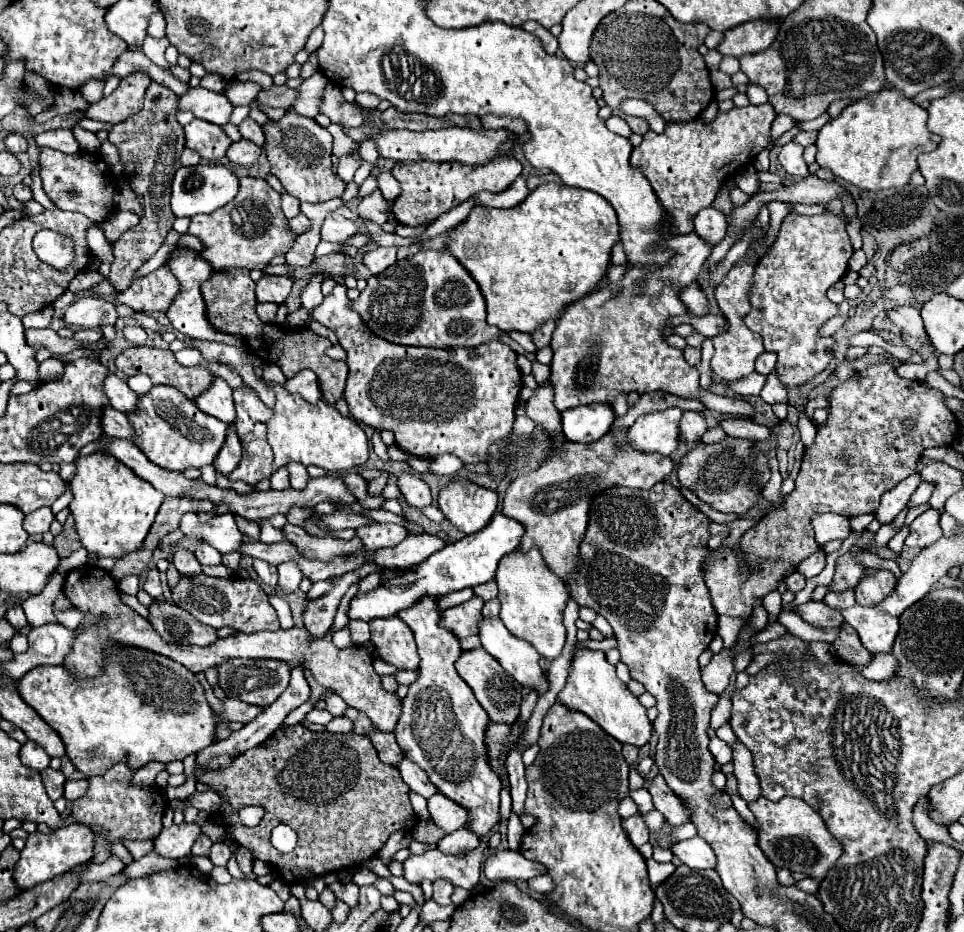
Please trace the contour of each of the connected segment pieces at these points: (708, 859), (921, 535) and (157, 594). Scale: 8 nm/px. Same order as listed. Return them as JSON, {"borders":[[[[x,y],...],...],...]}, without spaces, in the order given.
{"borders":[[[[692,837],[688,841],[678,841],[670,845],[670,851],[688,867],[692,869],[714,869],[716,855],[708,847],[708,843],[700,837]]],[[[936,509],[924,511],[920,517],[916,517],[912,521],[910,535],[906,537],[904,545],[924,549],[924,547],[936,543],[942,537],[942,529],[940,529],[938,521],[940,521],[940,511],[936,511]]],[[[156,567],[148,571],[144,589],[152,595],[152,599],[160,599],[162,597],[162,585],[160,585],[160,575],[158,575],[158,569]]]]}

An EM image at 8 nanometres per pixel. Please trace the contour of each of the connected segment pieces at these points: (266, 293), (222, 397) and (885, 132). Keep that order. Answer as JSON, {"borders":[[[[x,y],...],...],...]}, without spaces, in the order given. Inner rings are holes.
{"borders":[[[[264,275],[256,283],[256,301],[258,303],[272,301],[280,305],[290,295],[290,289],[292,289],[292,279],[278,277],[278,275]]],[[[214,377],[214,383],[210,385],[210,389],[204,391],[194,403],[198,405],[200,411],[204,411],[224,423],[232,423],[236,417],[232,389],[228,387],[228,383],[222,377]]],[[[882,89],[850,103],[840,117],[818,131],[816,161],[820,167],[828,167],[838,179],[854,183],[860,189],[882,191],[904,187],[918,169],[918,155],[936,149],[942,141],[940,135],[926,129],[926,121],[926,109],[906,99],[898,89]]]]}

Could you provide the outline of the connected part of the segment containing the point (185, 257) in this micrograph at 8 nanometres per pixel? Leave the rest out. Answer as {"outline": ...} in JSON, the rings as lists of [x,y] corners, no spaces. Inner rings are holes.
{"outline":[[[176,247],[168,259],[166,259],[166,267],[172,271],[172,275],[180,281],[180,289],[176,293],[176,297],[172,299],[172,305],[168,307],[166,311],[166,317],[170,319],[172,327],[186,335],[186,337],[192,337],[192,339],[208,339],[208,341],[220,341],[220,343],[228,343],[228,345],[236,345],[236,347],[244,347],[244,341],[240,337],[230,337],[226,333],[220,333],[216,331],[208,319],[206,319],[206,311],[204,311],[204,299],[202,299],[202,293],[200,293],[200,285],[214,273],[214,269],[208,265],[208,261],[202,259],[200,253],[192,251],[192,249],[186,249],[186,247]]]}

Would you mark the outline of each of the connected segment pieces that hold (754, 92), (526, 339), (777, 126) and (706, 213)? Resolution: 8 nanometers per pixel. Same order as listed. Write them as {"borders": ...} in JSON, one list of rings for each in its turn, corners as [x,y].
{"borders":[[[[748,85],[746,95],[748,95],[750,103],[754,103],[754,105],[762,105],[762,103],[766,103],[766,101],[768,101],[766,91],[764,91],[762,87],[758,87],[758,85]]],[[[512,331],[512,333],[508,333],[516,343],[520,343],[526,351],[530,351],[530,353],[536,353],[536,347],[534,347],[534,343],[532,343],[532,337],[528,335],[528,333],[518,333],[518,331]]],[[[778,115],[772,123],[772,141],[776,141],[782,133],[786,133],[788,129],[792,129],[796,125],[796,121],[790,117],[790,115]]],[[[714,207],[702,209],[702,211],[696,215],[694,225],[696,225],[694,231],[698,233],[698,237],[704,239],[710,247],[718,245],[718,243],[726,237],[726,227],[728,227],[726,217],[724,217],[720,211],[716,211]]]]}

